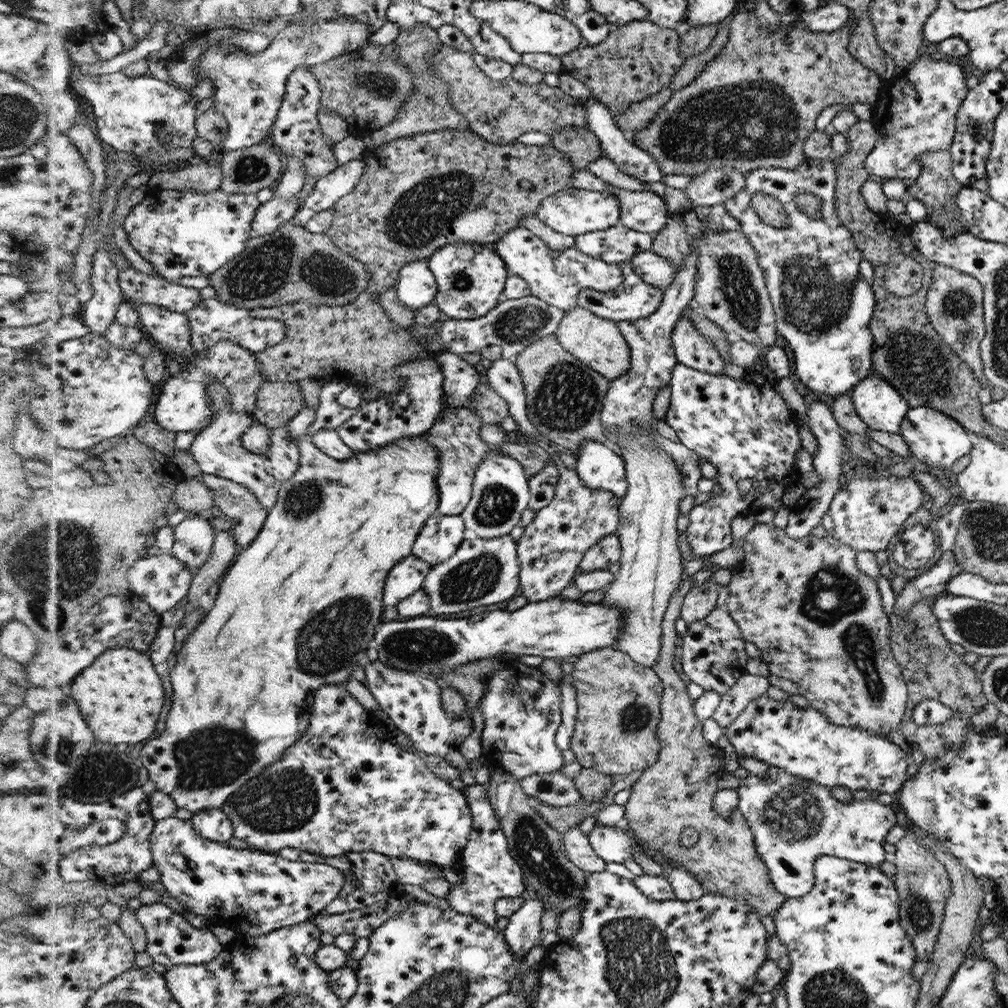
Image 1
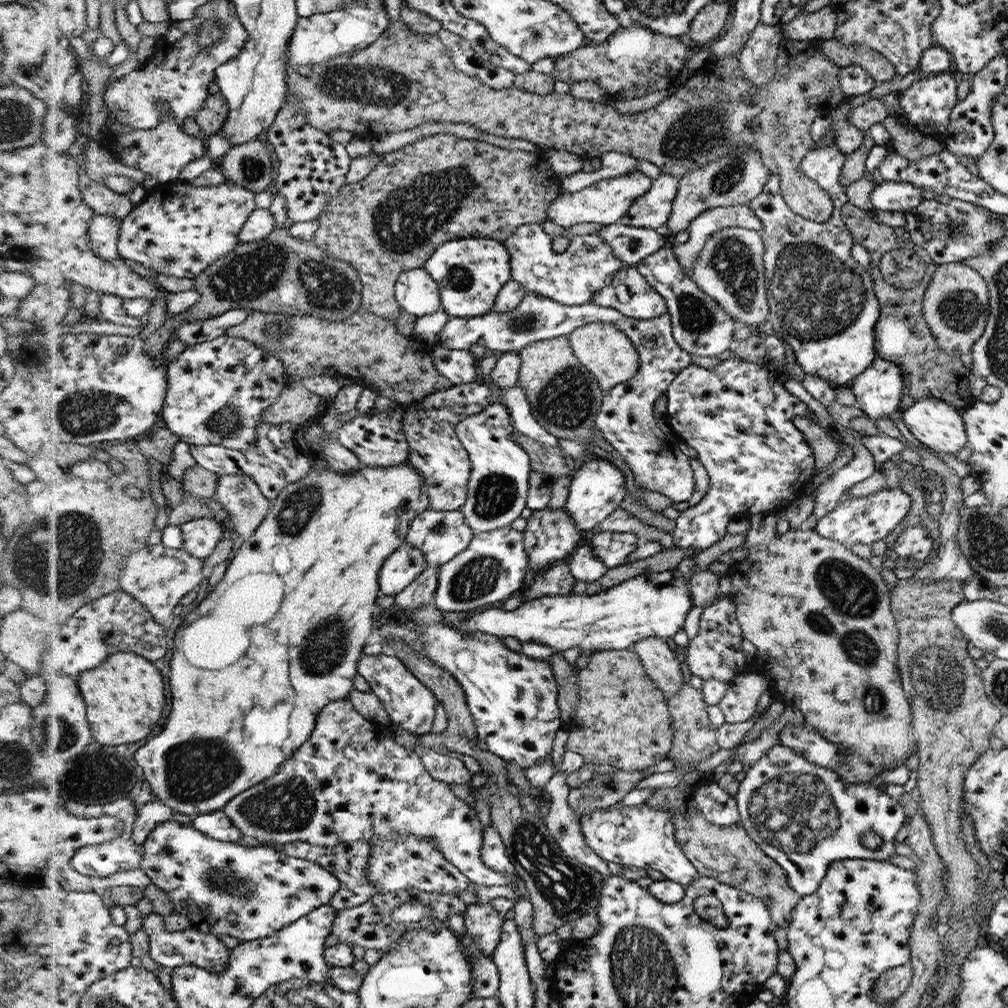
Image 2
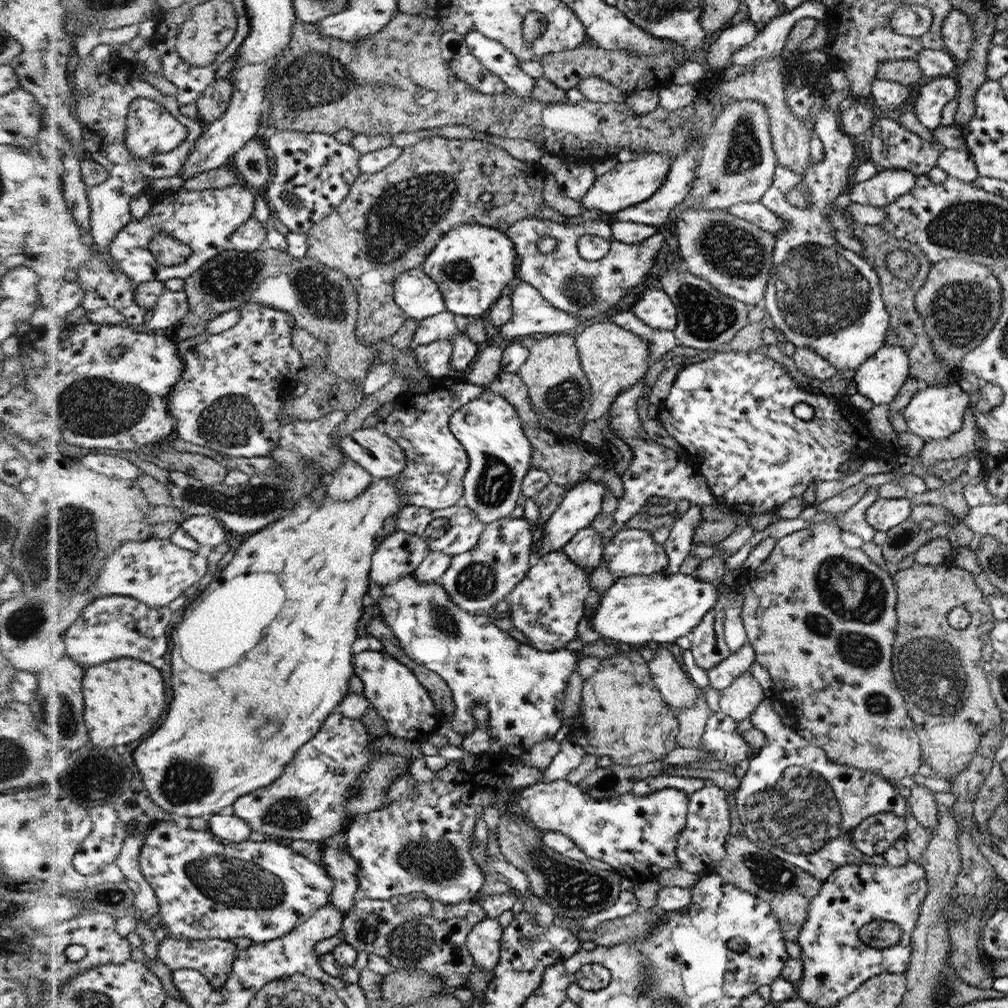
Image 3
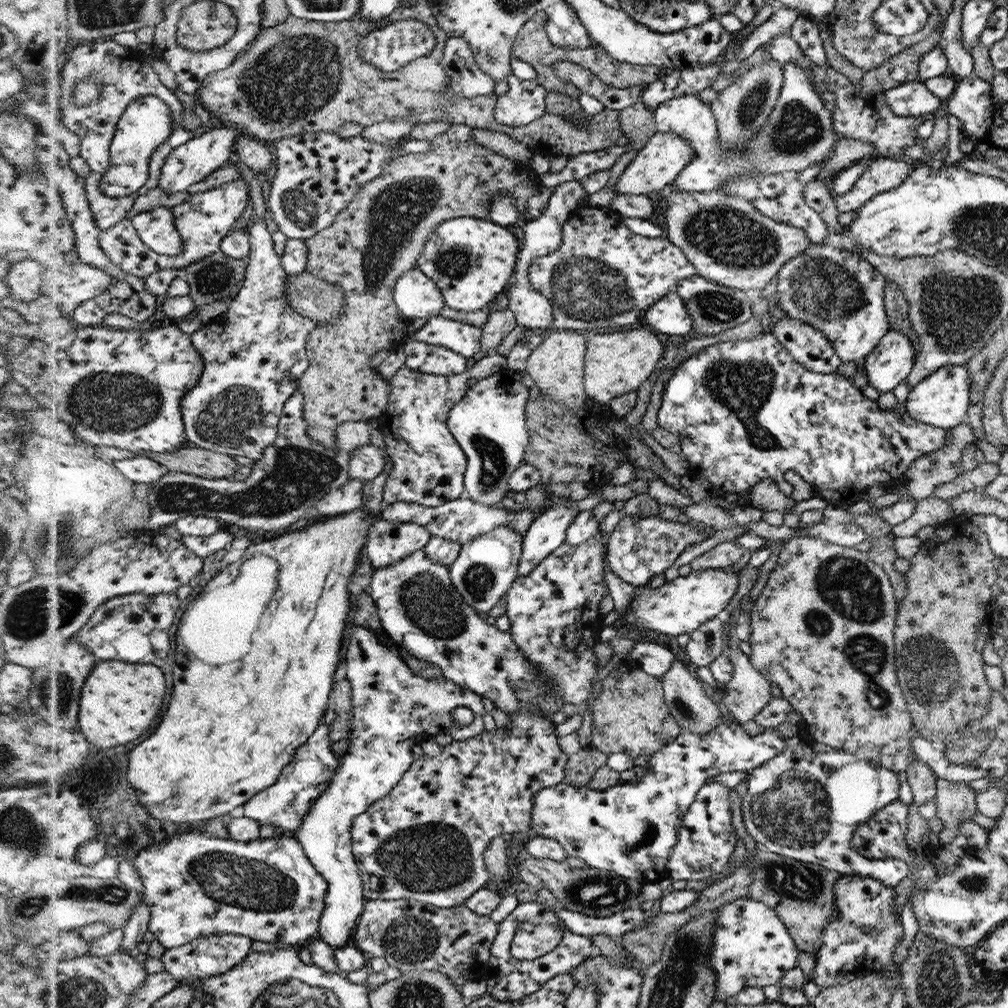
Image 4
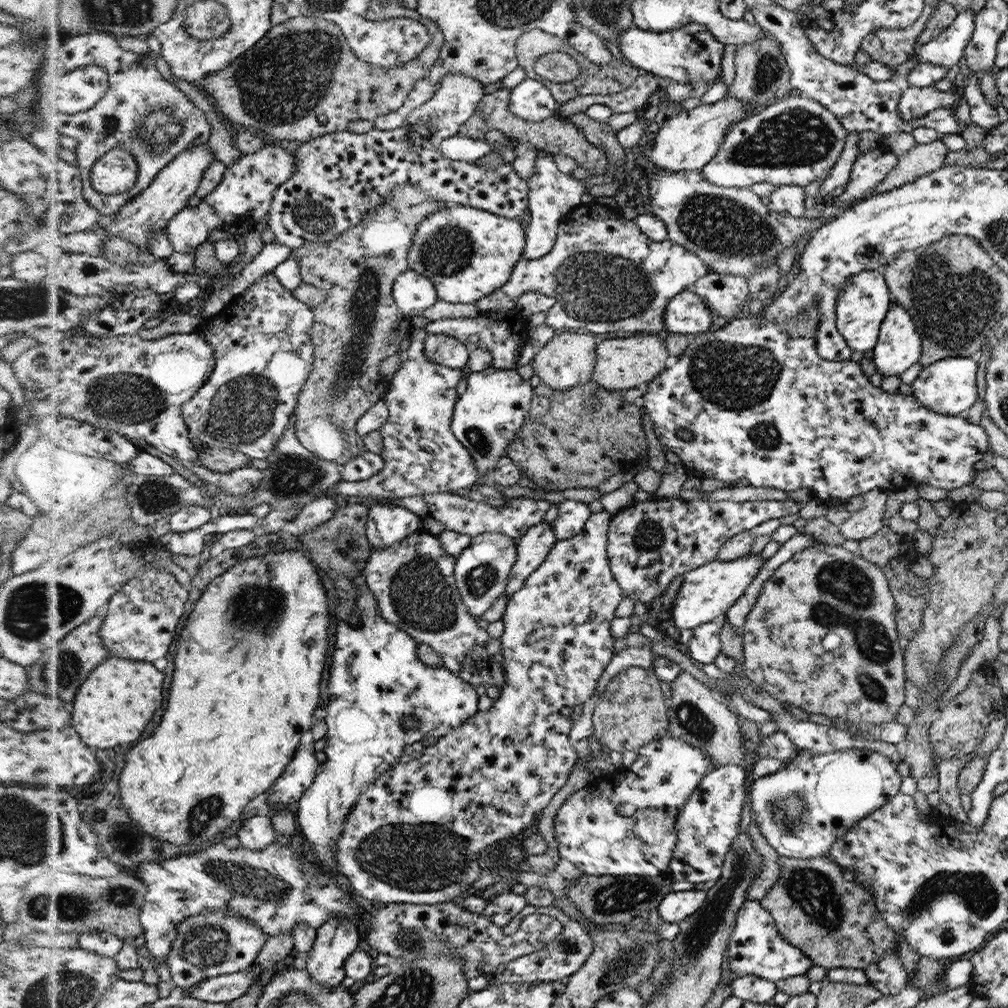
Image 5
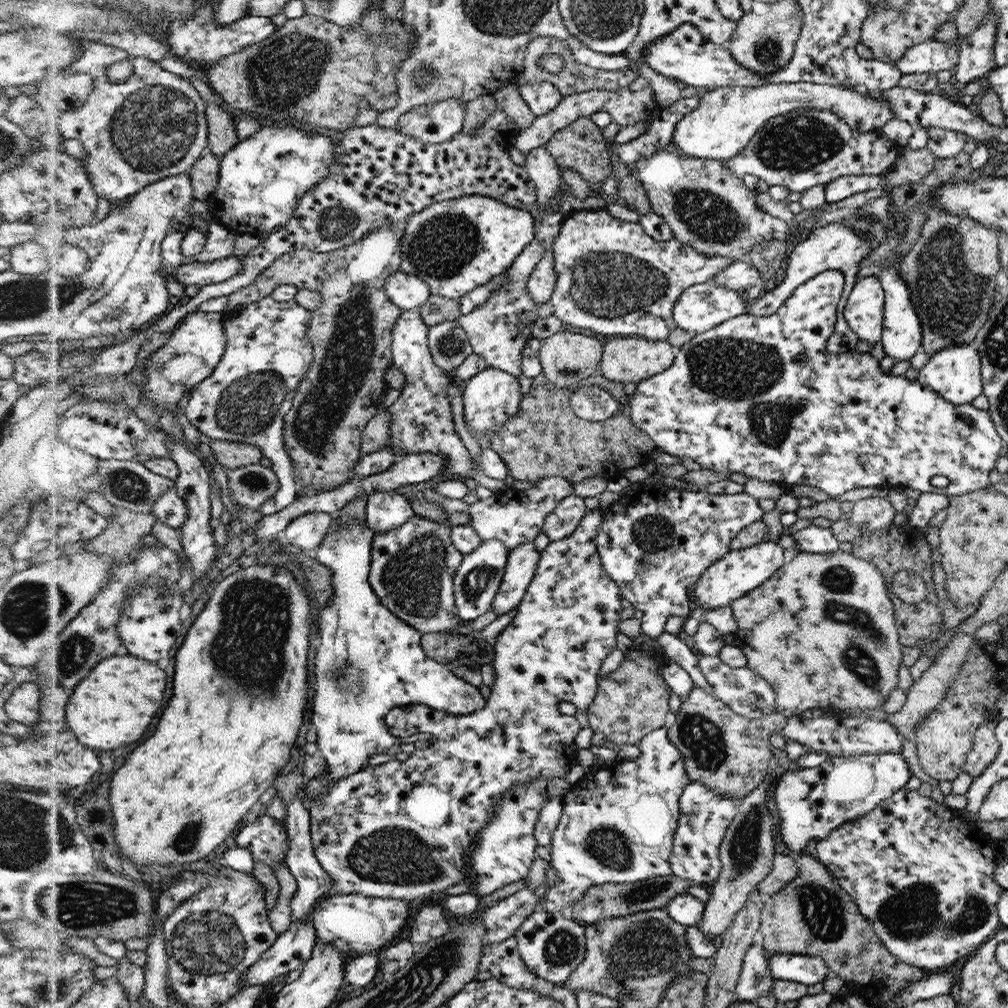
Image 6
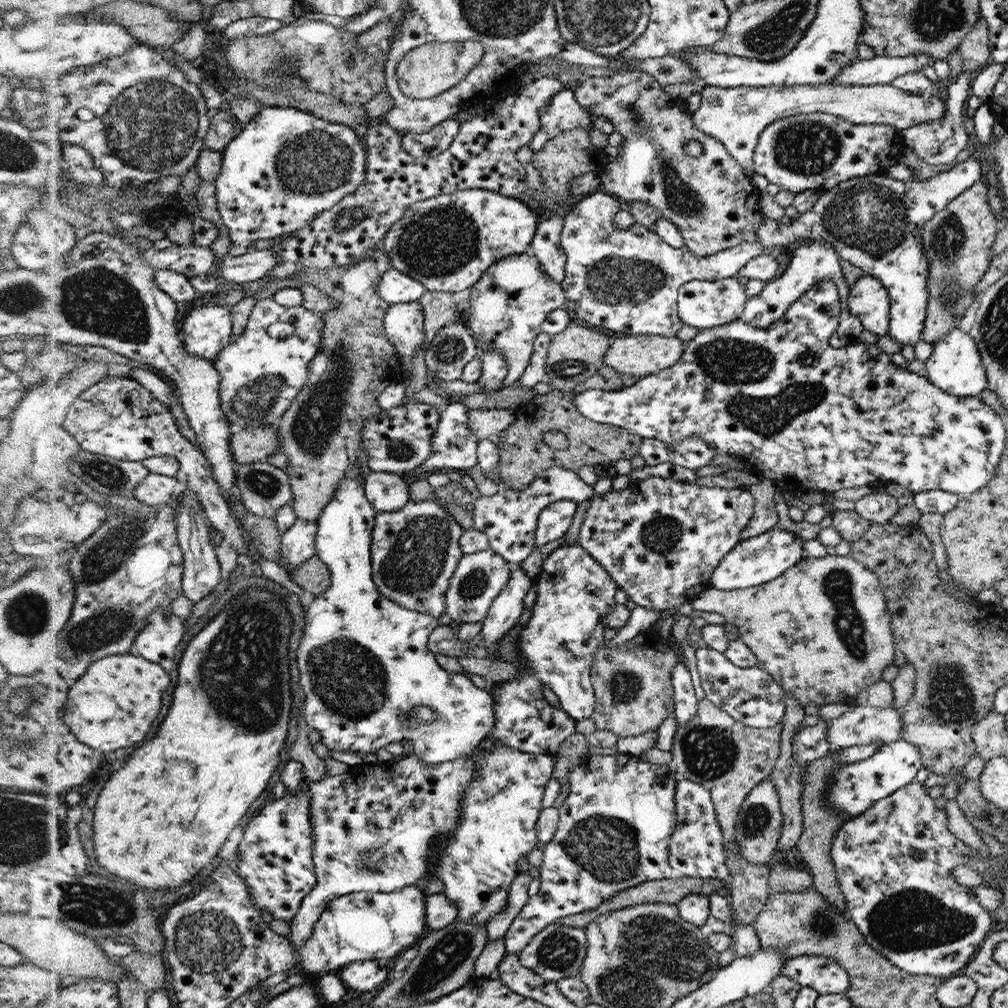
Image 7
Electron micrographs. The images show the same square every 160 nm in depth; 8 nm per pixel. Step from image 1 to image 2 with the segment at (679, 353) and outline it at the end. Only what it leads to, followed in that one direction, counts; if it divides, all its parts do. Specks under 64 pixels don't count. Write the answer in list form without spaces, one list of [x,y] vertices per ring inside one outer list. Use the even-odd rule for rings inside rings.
[[[662,245],[654,254],[639,260],[634,266],[647,282],[667,301],[667,310],[671,316],[672,334],[682,351],[697,357],[717,357],[730,350],[734,343],[732,335],[738,328],[738,322],[718,304],[712,296],[708,296],[693,279],[688,276],[678,262],[671,246]]]

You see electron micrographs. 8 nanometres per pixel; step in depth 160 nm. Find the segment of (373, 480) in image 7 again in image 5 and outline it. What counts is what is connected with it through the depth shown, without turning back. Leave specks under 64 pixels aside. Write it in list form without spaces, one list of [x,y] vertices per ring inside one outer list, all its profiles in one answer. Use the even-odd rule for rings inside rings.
[[[372,501],[365,526],[370,546],[373,549],[391,548],[404,541],[422,526],[420,517],[404,506]]]

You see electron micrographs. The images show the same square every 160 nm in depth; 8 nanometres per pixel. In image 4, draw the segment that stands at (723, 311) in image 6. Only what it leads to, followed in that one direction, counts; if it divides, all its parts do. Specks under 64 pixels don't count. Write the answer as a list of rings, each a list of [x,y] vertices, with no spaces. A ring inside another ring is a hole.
[[[677,291],[668,293],[648,307],[643,320],[647,328],[671,339],[683,338],[693,327],[691,314],[688,314],[687,305]]]

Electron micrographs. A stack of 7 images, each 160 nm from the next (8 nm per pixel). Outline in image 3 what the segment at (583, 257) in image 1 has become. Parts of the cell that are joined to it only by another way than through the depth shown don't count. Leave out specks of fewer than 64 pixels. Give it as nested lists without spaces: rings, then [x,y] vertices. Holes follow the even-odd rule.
[[[544,218],[519,220],[510,229],[506,229],[504,233],[515,243],[515,250],[518,252],[518,273],[521,280],[527,282],[530,286],[536,287],[536,290],[539,290],[539,293],[545,299],[548,299],[552,306],[558,307],[560,310],[566,311],[575,317],[584,317],[586,320],[590,320],[590,318],[596,318],[600,314],[609,316],[610,313],[616,311],[618,302],[626,294],[630,294],[630,290],[634,286],[641,286],[641,289],[646,284],[659,287],[657,285],[658,280],[652,279],[650,276],[652,276],[652,272],[656,268],[656,254],[664,246],[664,236],[661,233],[656,233],[638,244],[628,244],[612,238],[610,222],[604,223],[600,219],[596,221],[587,220],[579,225],[566,226],[564,223],[557,223]],[[584,235],[596,235],[607,238],[610,241],[610,248],[606,256],[603,256],[600,260],[586,260],[582,258],[577,249],[577,242],[580,236]],[[545,236],[551,236],[557,240],[556,248],[549,253],[543,253],[538,248],[539,240]]]

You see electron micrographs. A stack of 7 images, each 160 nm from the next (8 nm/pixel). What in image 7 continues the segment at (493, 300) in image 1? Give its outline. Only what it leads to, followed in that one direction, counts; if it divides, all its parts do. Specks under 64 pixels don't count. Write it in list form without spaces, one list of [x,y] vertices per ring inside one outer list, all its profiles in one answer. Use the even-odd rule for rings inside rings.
[[[460,190],[412,204],[384,241],[391,268],[418,279],[428,291],[460,293],[504,257],[529,251],[538,214],[520,199],[491,190]]]

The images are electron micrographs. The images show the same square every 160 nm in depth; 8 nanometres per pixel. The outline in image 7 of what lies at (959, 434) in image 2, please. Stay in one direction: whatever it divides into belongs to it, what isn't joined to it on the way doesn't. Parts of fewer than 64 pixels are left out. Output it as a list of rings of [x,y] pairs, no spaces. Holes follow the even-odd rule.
[[[953,328],[933,346],[932,355],[925,361],[925,376],[940,390],[956,397],[977,397],[990,387],[987,368],[980,360],[982,352],[970,334]]]

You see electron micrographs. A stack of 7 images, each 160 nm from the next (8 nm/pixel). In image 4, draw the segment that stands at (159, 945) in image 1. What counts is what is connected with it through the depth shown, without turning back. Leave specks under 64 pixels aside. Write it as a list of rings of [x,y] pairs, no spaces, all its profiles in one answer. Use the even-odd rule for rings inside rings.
[[[211,934],[210,936],[201,936],[190,944],[178,948],[167,949],[163,954],[162,960],[165,964],[165,971],[170,972],[176,980],[180,982],[189,982],[196,978],[210,978],[221,976],[236,969],[247,959],[254,950],[252,950],[253,938],[243,934]]]

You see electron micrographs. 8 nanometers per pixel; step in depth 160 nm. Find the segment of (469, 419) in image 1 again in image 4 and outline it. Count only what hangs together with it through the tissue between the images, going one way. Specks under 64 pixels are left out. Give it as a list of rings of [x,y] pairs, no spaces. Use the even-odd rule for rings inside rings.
[[[406,366],[390,377],[390,401],[378,424],[384,437],[385,452],[393,467],[383,488],[383,504],[393,502],[415,502],[422,506],[440,506],[458,499],[466,493],[467,455],[447,426],[454,406],[468,393],[468,380],[476,376],[476,368],[456,375],[430,375],[408,369]]]

